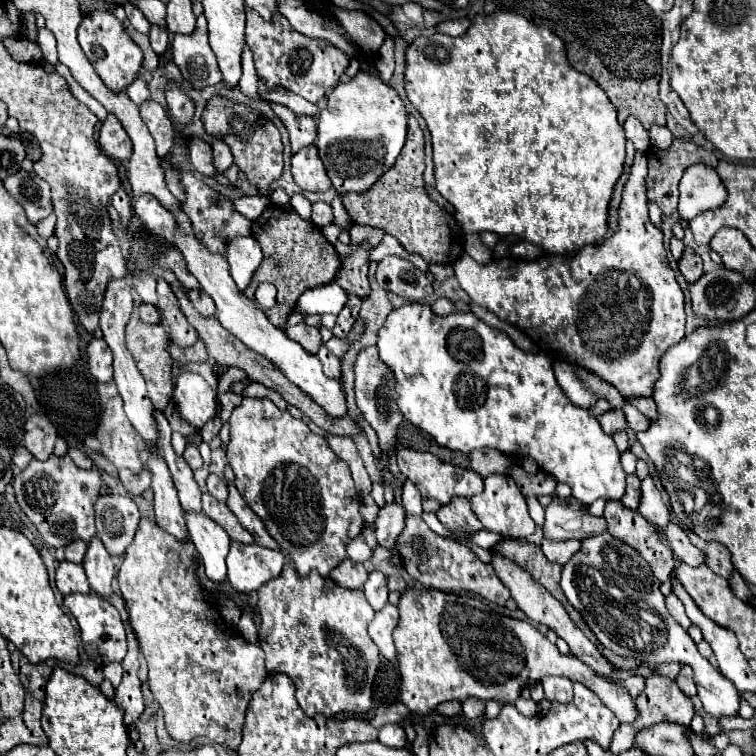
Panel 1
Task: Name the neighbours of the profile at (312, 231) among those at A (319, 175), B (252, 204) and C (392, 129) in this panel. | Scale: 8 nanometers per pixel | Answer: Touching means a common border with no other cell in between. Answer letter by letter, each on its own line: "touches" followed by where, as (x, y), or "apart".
A: apart
B: touches (261, 213)
C: apart

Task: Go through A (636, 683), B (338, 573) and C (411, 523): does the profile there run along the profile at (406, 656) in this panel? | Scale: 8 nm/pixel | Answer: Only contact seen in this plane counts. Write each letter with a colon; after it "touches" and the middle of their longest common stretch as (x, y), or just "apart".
A: touches (627, 691)
B: apart
C: touches (460, 592)

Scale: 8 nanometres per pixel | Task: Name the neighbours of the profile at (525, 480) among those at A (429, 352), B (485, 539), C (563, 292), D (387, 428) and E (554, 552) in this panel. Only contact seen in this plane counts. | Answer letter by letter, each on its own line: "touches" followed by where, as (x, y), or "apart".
A: touches (550, 474)
B: apart
C: apart
D: apart
E: apart

